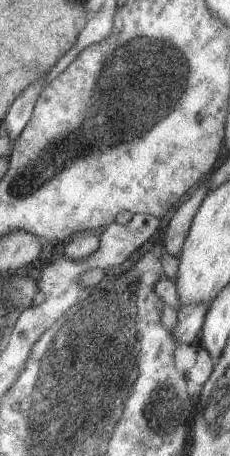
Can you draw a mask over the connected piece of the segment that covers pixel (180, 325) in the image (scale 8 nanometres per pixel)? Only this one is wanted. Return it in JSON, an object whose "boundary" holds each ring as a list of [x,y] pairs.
{"boundary":[[[198,301],[183,305],[177,310],[178,322],[172,332],[176,338],[178,348],[184,344],[196,345],[195,339],[199,336],[199,332],[202,331],[210,304],[211,302]]]}

